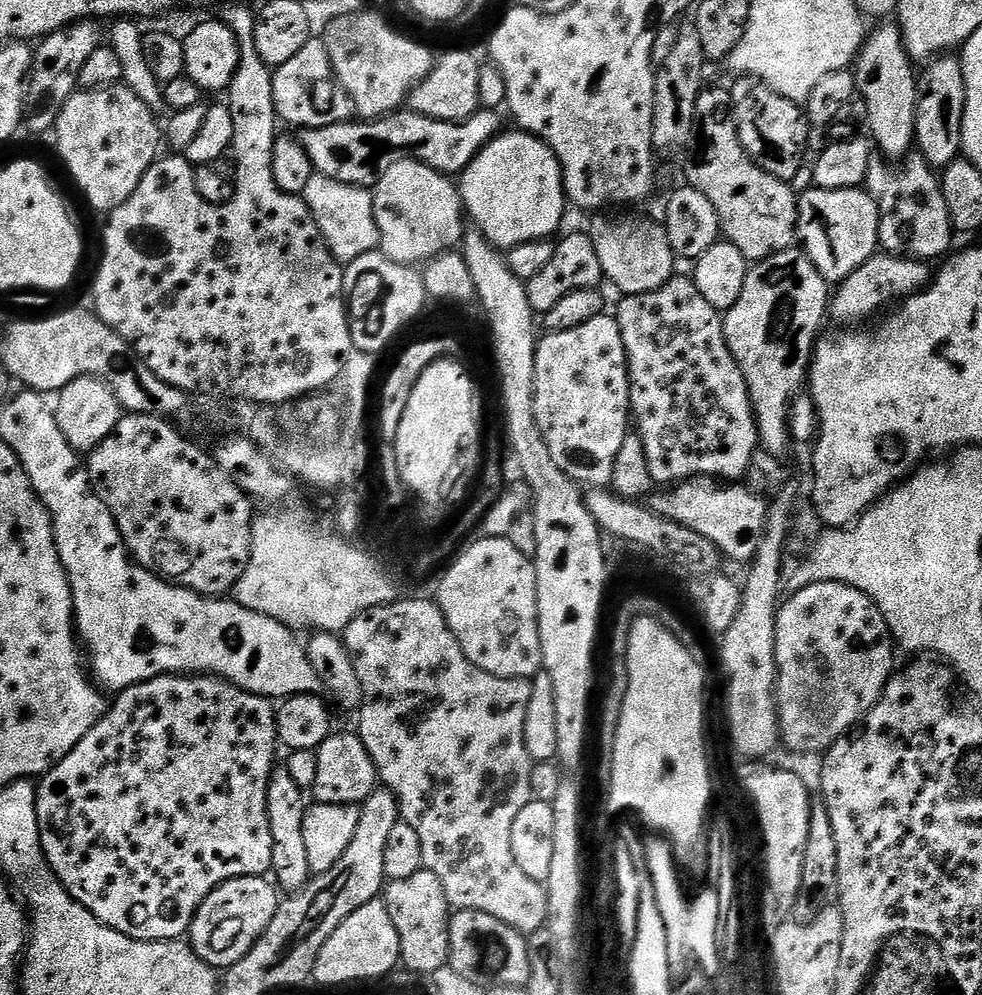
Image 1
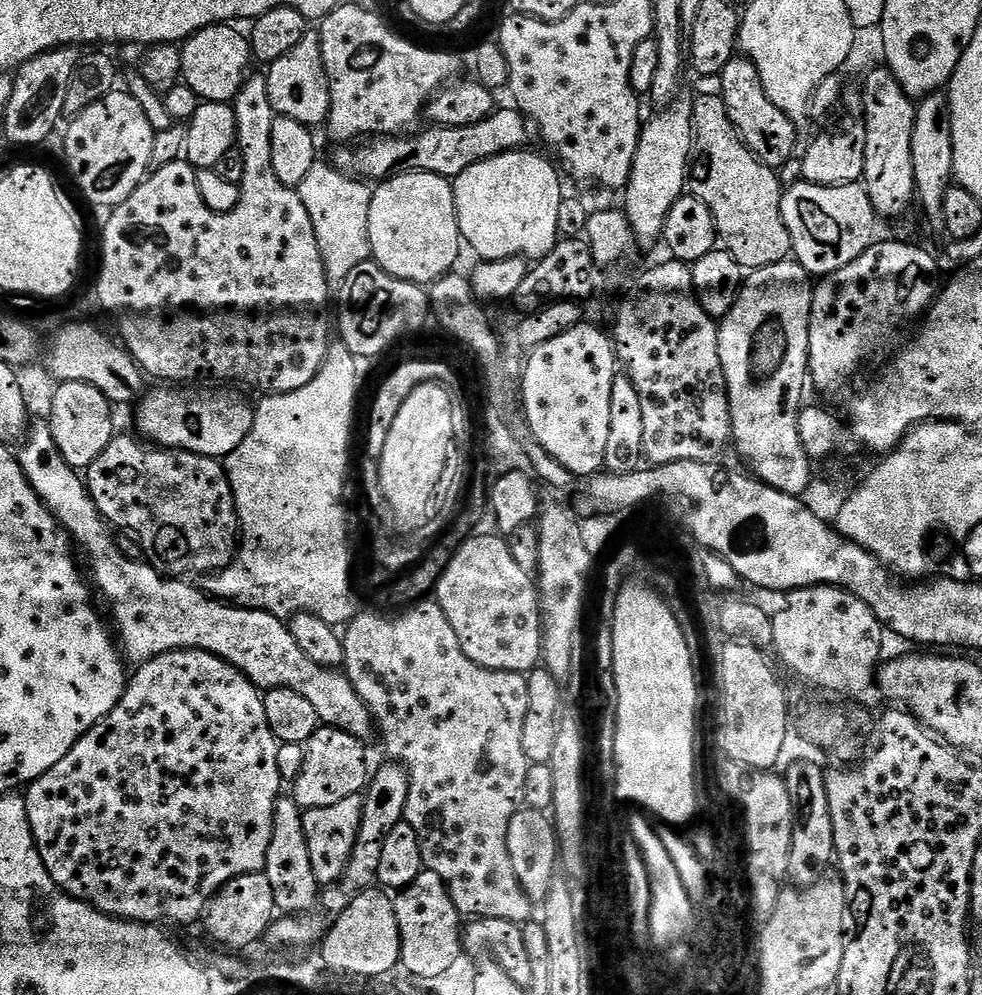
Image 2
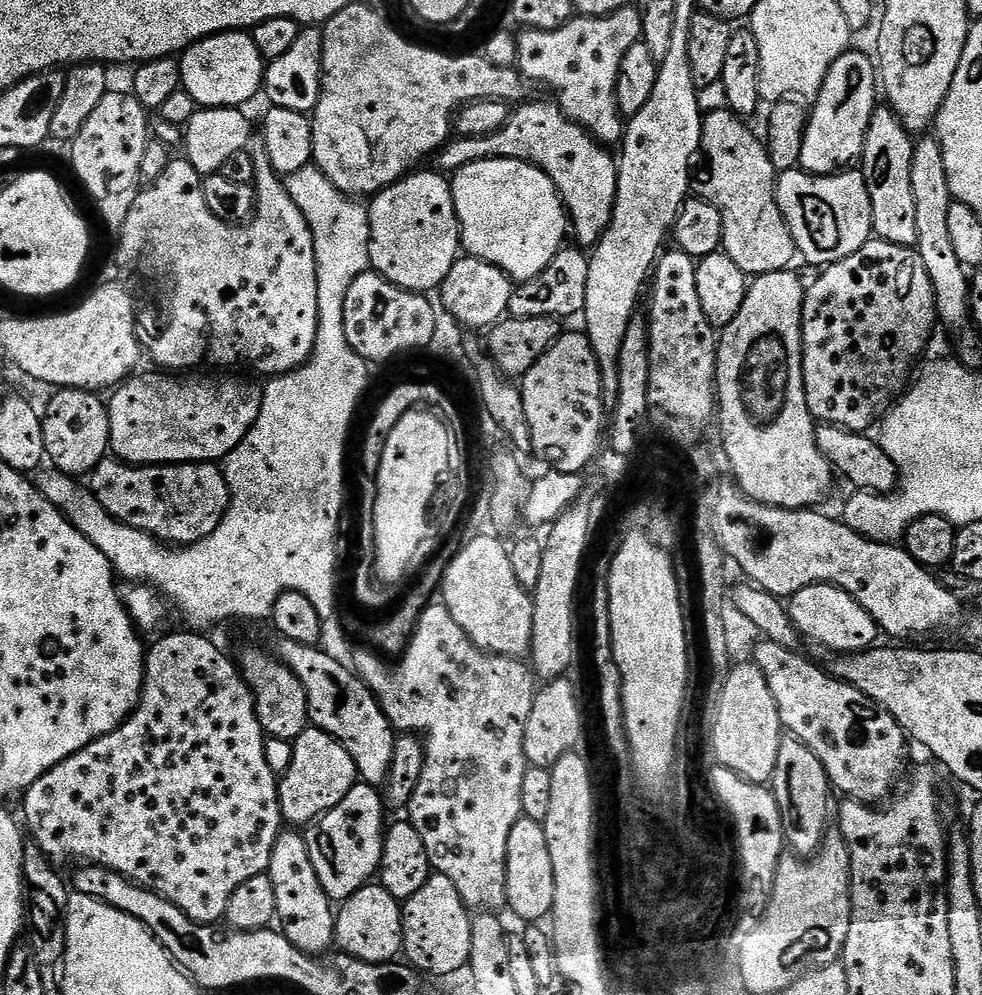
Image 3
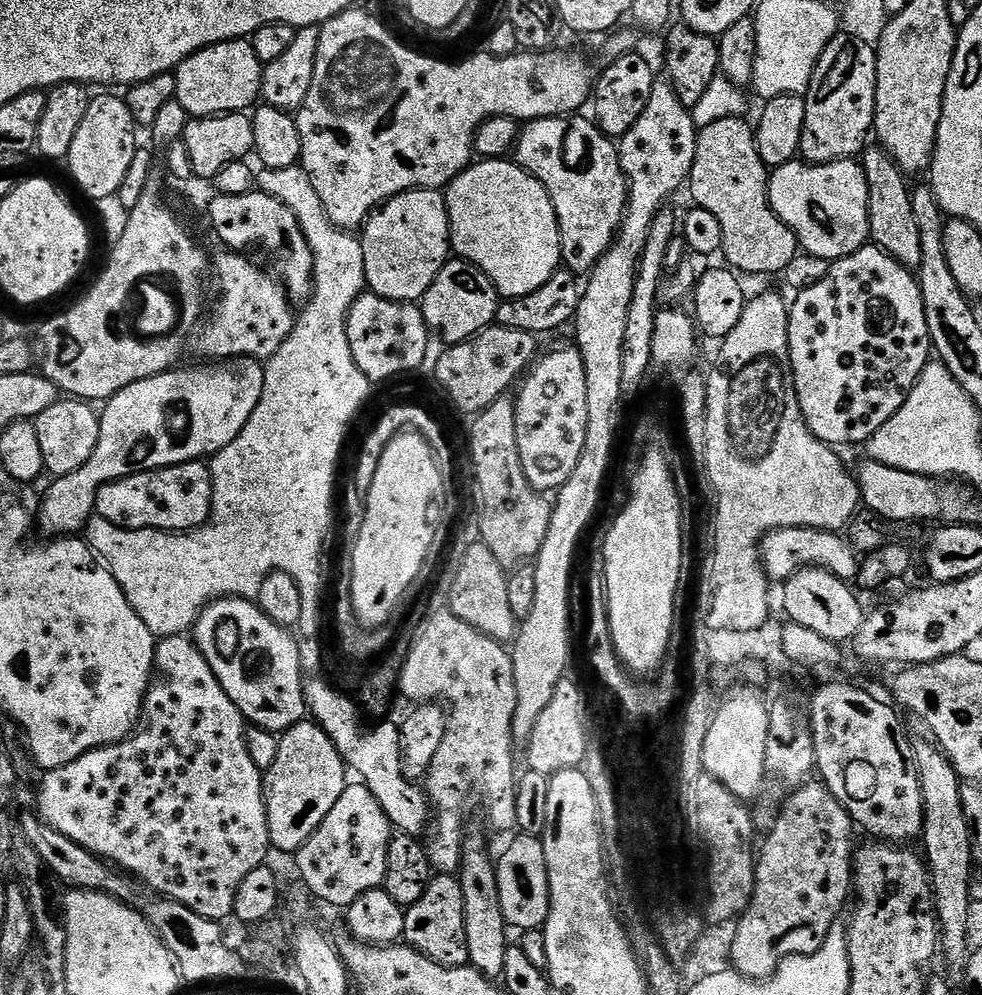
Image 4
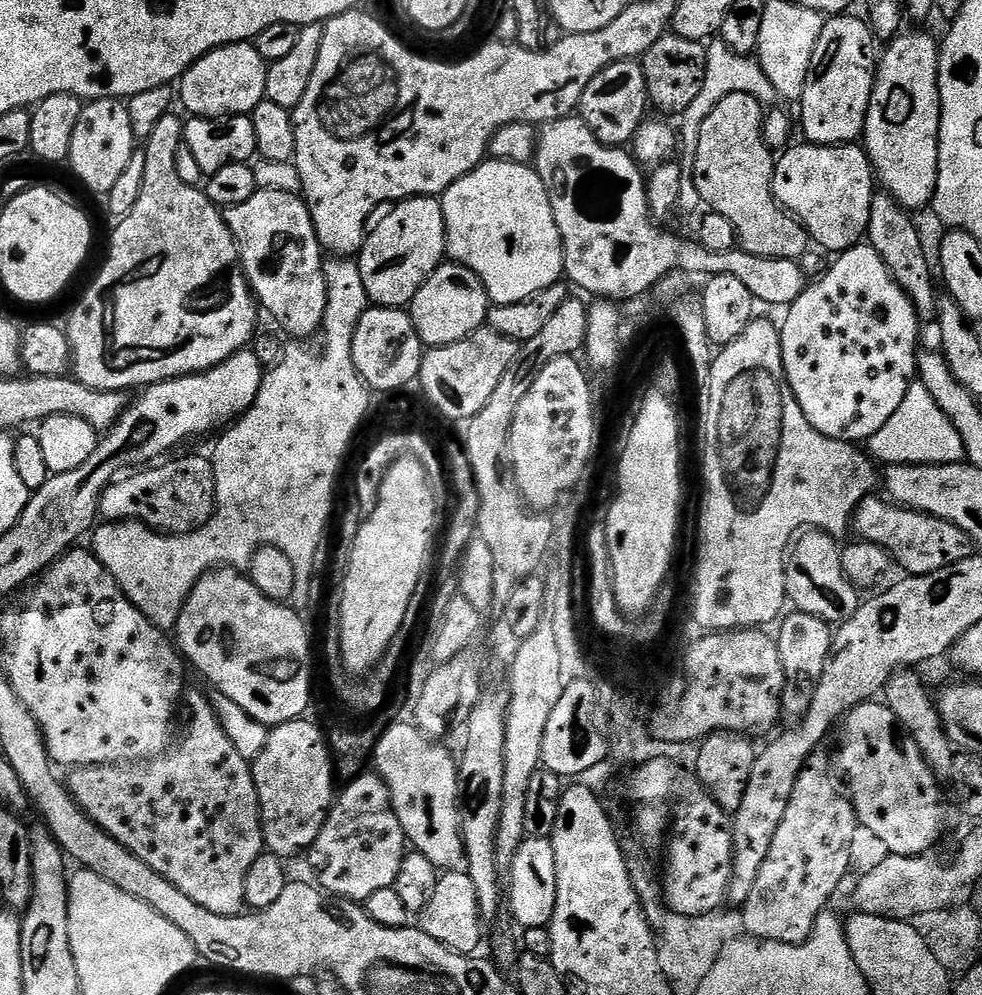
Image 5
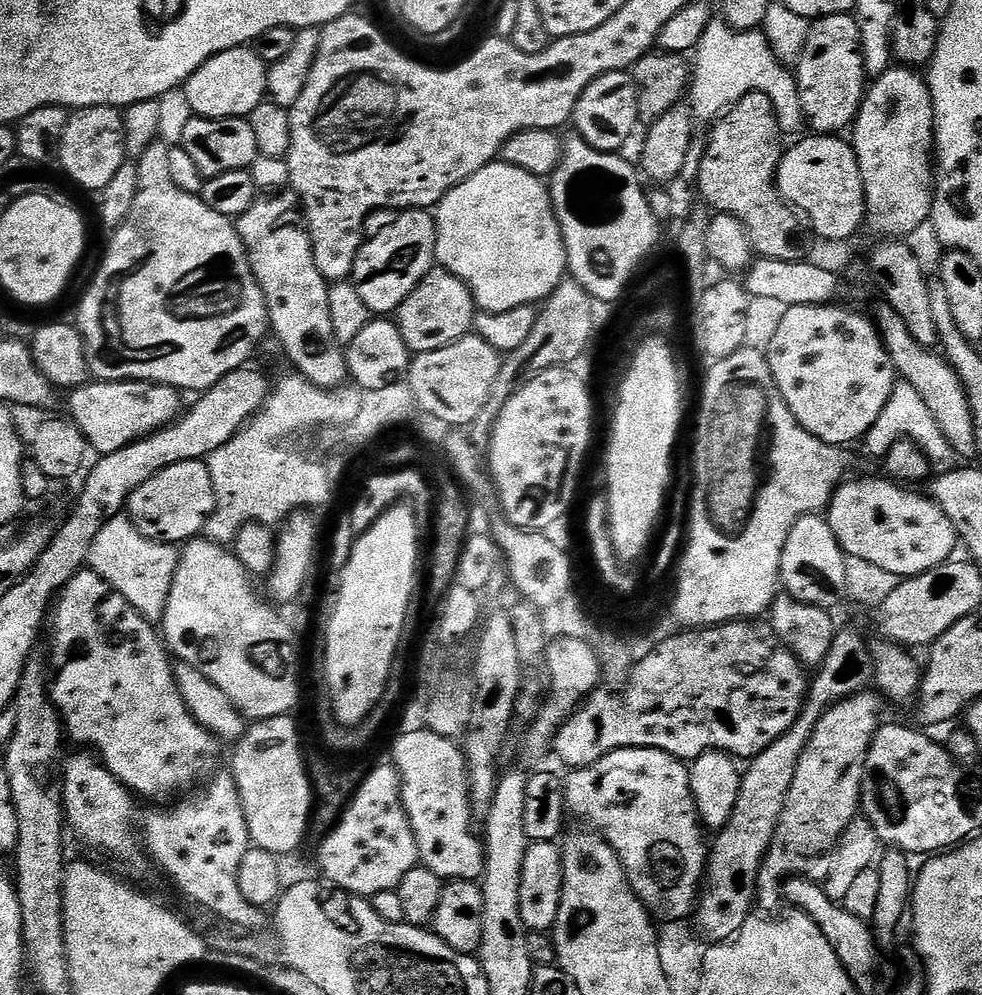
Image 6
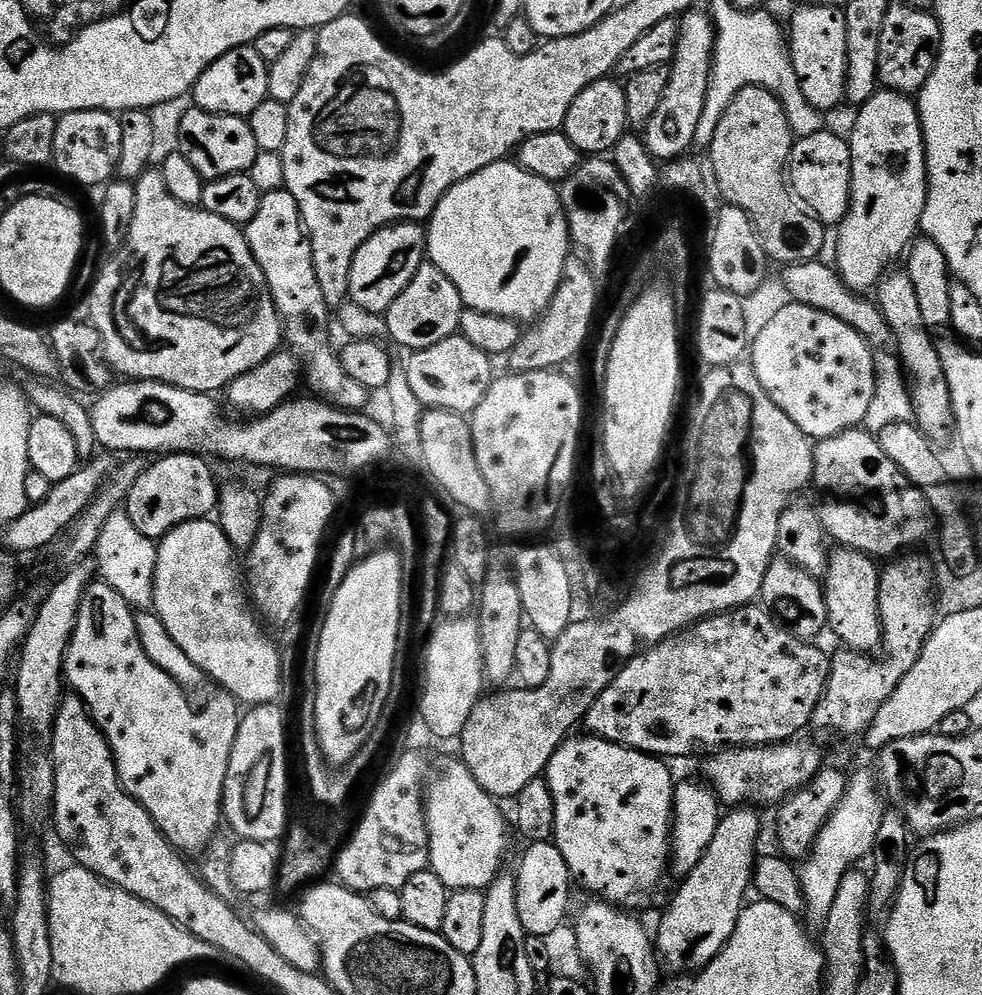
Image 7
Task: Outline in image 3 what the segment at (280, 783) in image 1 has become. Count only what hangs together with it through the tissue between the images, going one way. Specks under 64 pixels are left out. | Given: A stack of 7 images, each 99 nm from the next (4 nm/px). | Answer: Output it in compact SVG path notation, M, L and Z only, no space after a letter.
M281 831L280 837L274 842L274 850L266 875L270 878L270 882L274 882L276 920L285 938L294 942L294 946L298 946L298 950L302 950L307 956L320 958L325 955L323 952L328 947L330 949L333 947L336 938L336 912L334 911L334 902L328 897L326 890L322 890L322 882L318 882L318 874L314 874L314 862L310 862L307 839L303 835L299 836L296 832L299 831Z

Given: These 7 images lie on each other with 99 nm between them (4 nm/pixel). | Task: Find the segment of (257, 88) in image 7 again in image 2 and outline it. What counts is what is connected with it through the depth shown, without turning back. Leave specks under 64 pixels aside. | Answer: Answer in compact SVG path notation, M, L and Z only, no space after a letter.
M231 23L212 24L194 33L183 41L182 54L183 83L200 96L201 101L210 104L226 104L235 101L249 75L248 63L253 63L252 45L249 37L239 32Z

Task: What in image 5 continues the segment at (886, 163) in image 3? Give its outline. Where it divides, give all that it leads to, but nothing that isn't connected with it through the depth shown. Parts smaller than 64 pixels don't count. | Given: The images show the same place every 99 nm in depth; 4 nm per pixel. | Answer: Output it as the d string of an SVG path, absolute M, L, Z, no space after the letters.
M887 194L873 195L866 240L882 258L894 282L912 299L917 316L921 321L927 322L935 317L938 303L938 295L936 296L932 286L934 268L933 265L932 268L928 265L928 260L924 257L924 244L920 241L920 232L908 216L911 215L900 207L894 197Z

